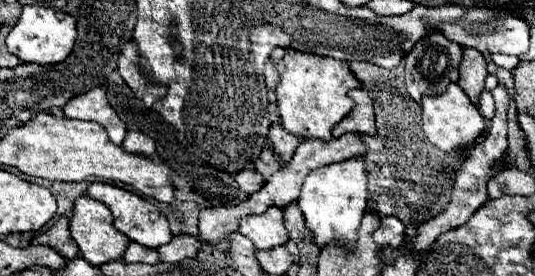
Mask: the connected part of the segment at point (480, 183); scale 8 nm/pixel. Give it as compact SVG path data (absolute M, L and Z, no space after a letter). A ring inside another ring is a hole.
M496 86L496 88L492 90L492 94L494 94L494 100L496 100L496 116L494 116L494 118L490 120L490 124L488 124L490 128L488 128L486 140L482 140L482 142L478 142L478 144L474 144L474 146L470 148L470 152L468 152L468 156L466 156L464 164L462 164L460 170L456 172L454 194L452 194L452 202L448 204L446 212L442 212L442 216L436 216L434 220L422 222L422 224L414 230L412 238L408 240L408 248L410 248L412 252L416 252L416 254L418 254L418 252L424 252L440 234L464 226L464 224L470 220L470 216L488 200L486 182L494 176L494 166L496 166L498 160L504 156L506 146L508 146L508 142L506 142L506 130L508 130L508 126L506 126L508 92L506 92L504 86Z

